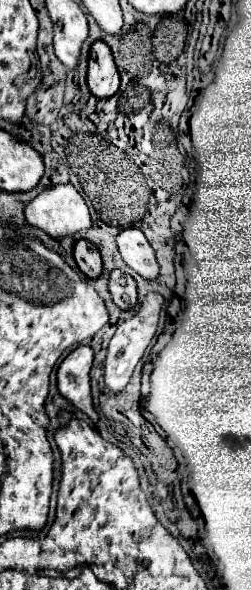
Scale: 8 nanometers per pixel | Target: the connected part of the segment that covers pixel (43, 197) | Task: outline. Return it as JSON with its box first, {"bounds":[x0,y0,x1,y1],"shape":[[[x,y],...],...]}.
{"bounds":[24,183,92,239],"shape":[[[72,183],[46,187],[26,203],[24,217],[30,225],[44,229],[54,239],[78,235],[92,225],[88,205]]]}

